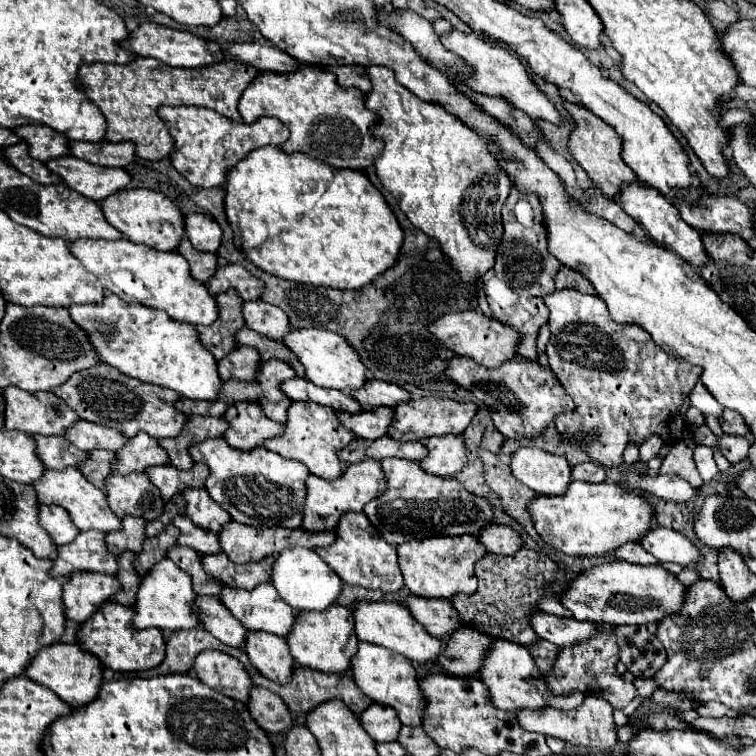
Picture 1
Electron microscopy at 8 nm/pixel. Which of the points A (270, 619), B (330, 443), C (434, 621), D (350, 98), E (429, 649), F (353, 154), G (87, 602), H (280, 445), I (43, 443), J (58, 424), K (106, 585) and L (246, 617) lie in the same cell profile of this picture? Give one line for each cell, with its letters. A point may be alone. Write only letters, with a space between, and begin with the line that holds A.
A L
B H
C
D F
E
G K
I
J

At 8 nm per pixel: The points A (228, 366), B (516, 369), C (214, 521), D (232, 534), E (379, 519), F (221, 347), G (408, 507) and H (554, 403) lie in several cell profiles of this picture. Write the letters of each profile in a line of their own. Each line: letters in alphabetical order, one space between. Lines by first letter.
A
B H
C
D
E G
F

